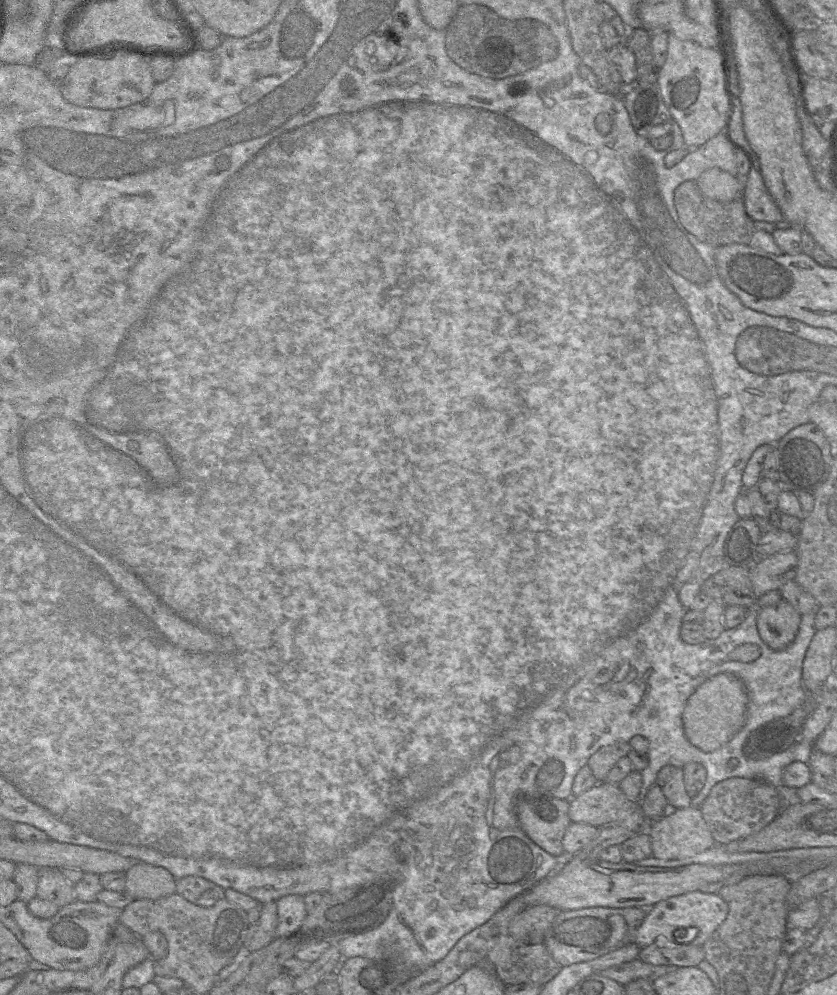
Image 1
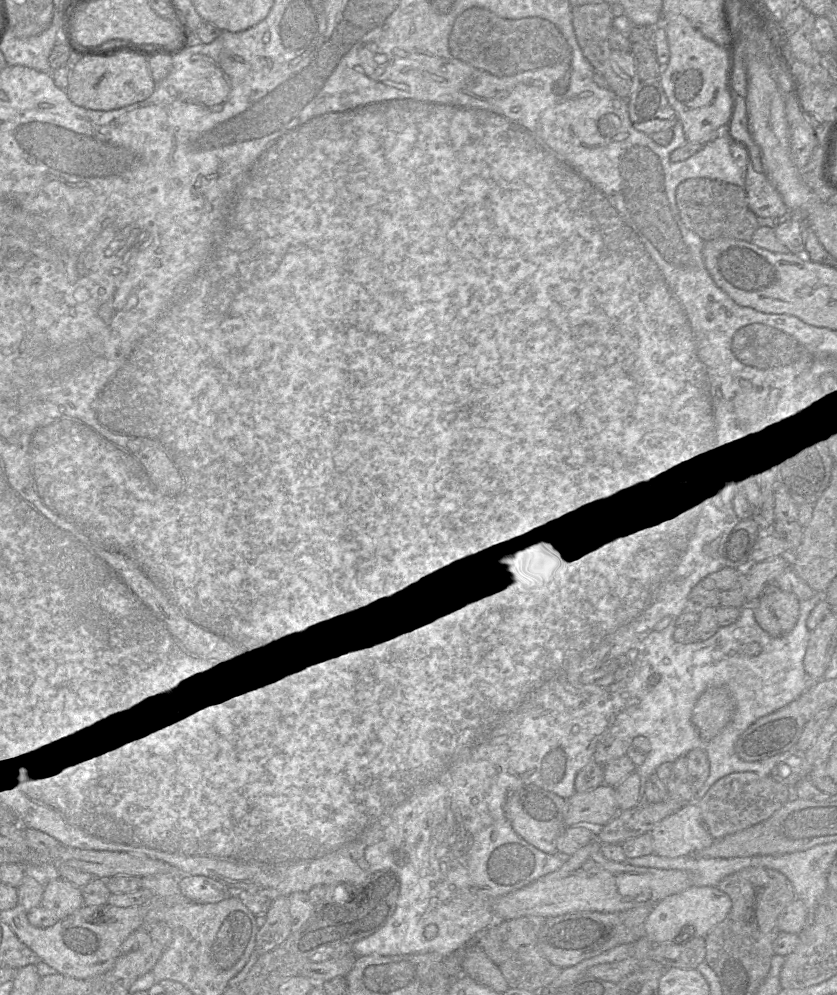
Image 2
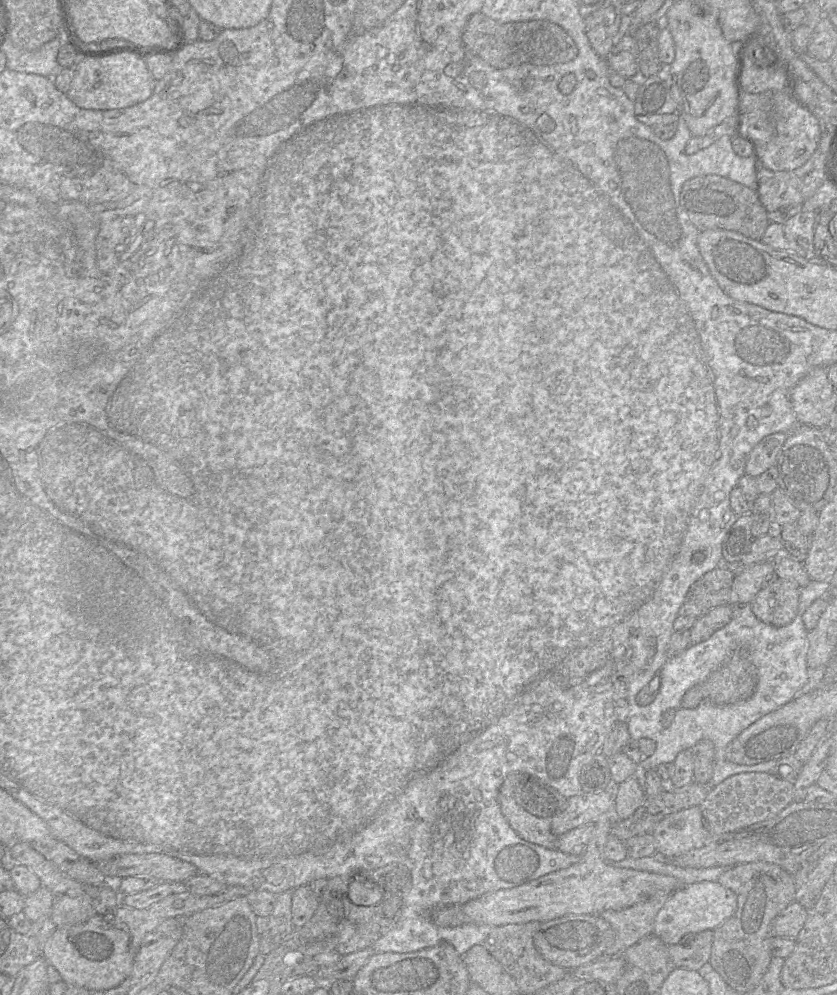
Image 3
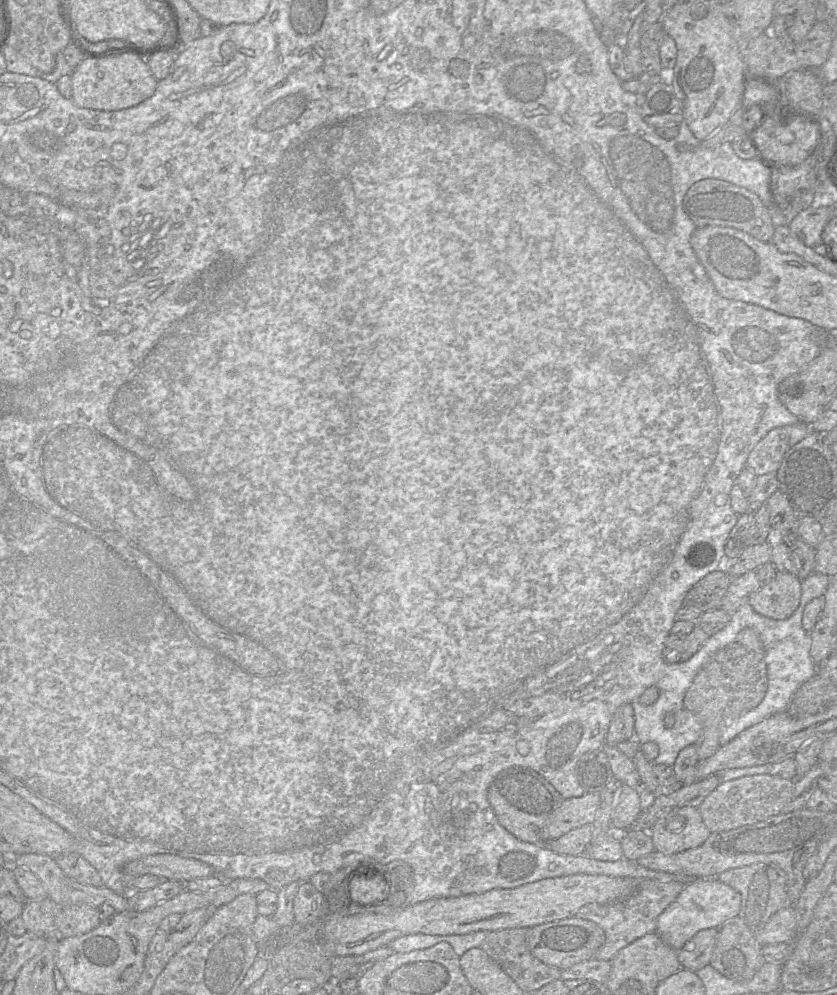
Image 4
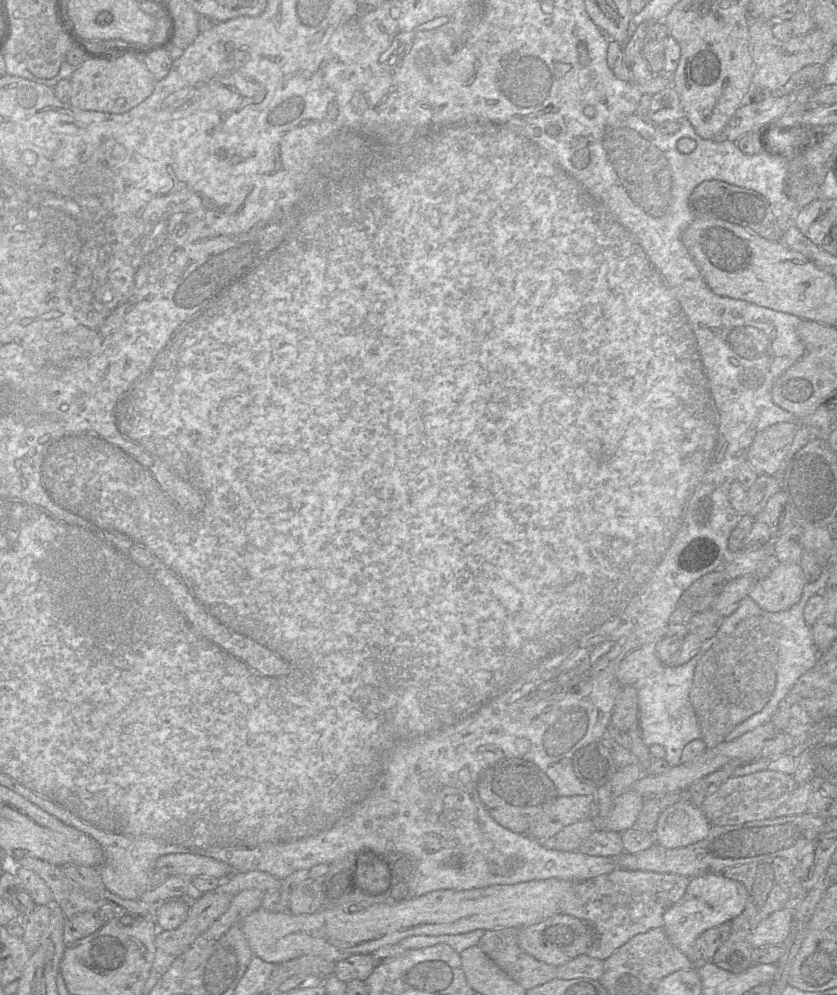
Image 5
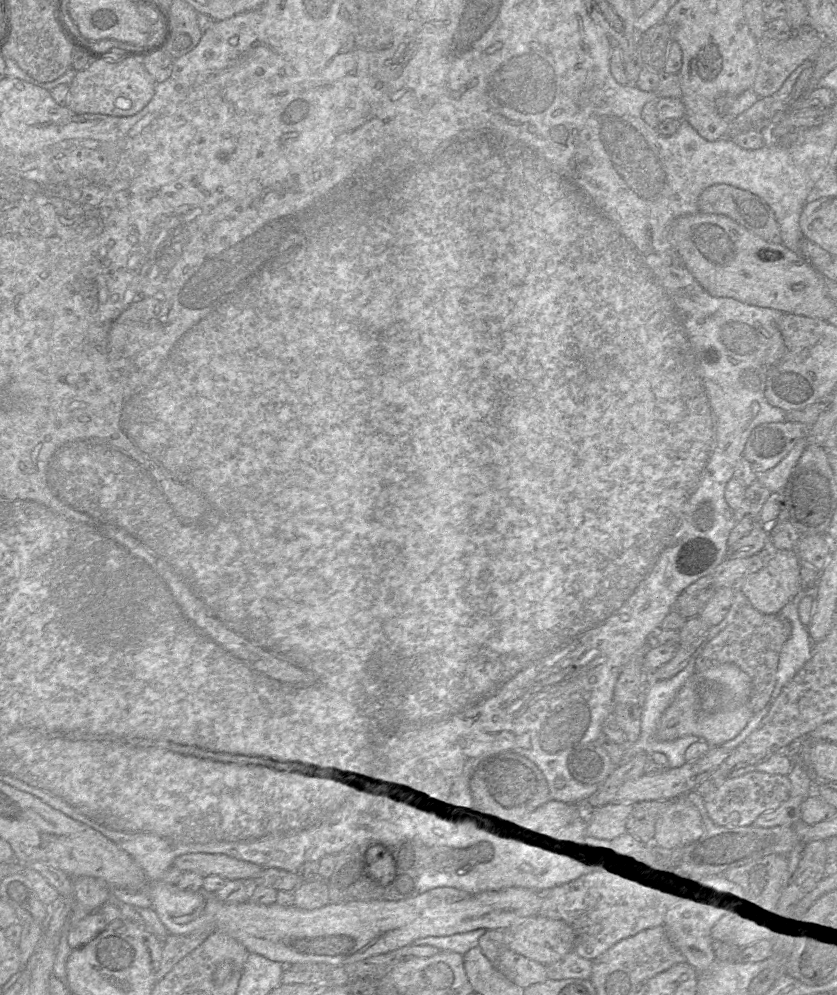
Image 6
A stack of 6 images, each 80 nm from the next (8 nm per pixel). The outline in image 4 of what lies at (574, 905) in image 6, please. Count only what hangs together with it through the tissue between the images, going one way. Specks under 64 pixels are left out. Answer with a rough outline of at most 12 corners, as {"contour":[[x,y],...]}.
{"contour":[[643,879],[621,902],[590,903],[575,916],[605,932],[595,958],[656,932],[685,884]]}

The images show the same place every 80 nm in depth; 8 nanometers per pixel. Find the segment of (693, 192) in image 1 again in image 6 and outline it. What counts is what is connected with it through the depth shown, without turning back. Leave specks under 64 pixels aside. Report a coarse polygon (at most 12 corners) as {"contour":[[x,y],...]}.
{"contour":[[727,184],[699,196],[698,212],[727,216],[769,242],[782,243],[763,198]]}

